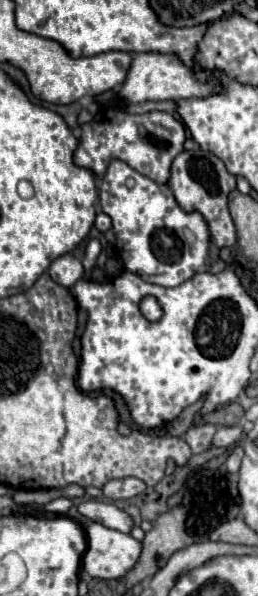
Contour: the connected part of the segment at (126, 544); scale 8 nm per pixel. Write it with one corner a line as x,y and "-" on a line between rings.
93,522
85,530
87,550
83,554
83,572
91,578
123,578
141,554
141,542
131,534
111,530

